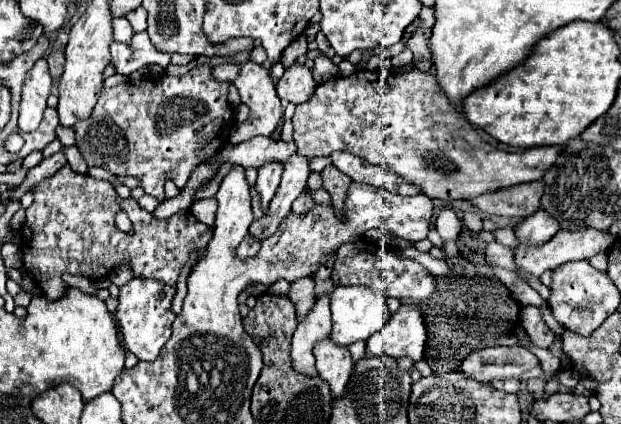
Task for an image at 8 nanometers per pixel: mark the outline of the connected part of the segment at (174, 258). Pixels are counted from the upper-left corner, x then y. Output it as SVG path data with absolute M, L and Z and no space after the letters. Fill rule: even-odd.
M69 165L37 183L33 193L33 205L26 209L25 223L21 228L25 246L21 247L23 267L35 279L41 278L41 293L53 301L65 297L69 289L61 279L65 273L103 279L123 265L129 265L135 277L149 277L175 287L189 255L197 253L197 261L203 259L207 245L213 239L213 229L199 223L191 211L179 211L169 219L155 219L155 215L139 207L133 197L121 199L109 181L75 173ZM119 211L129 215L133 233L123 233L115 225L115 215Z

